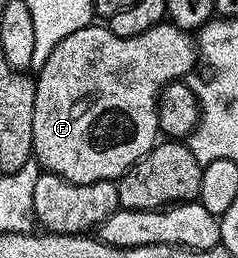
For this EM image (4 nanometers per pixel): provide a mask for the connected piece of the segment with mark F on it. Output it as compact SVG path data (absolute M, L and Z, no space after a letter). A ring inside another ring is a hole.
M93 23L66 35L50 51L50 59L35 74L34 147L32 156L41 170L58 175L70 183L116 181L138 159L142 159L161 136L157 101L160 90L171 81L184 79L196 68L198 45L193 34L171 23L161 23L142 31L142 35L114 35L107 24Z

